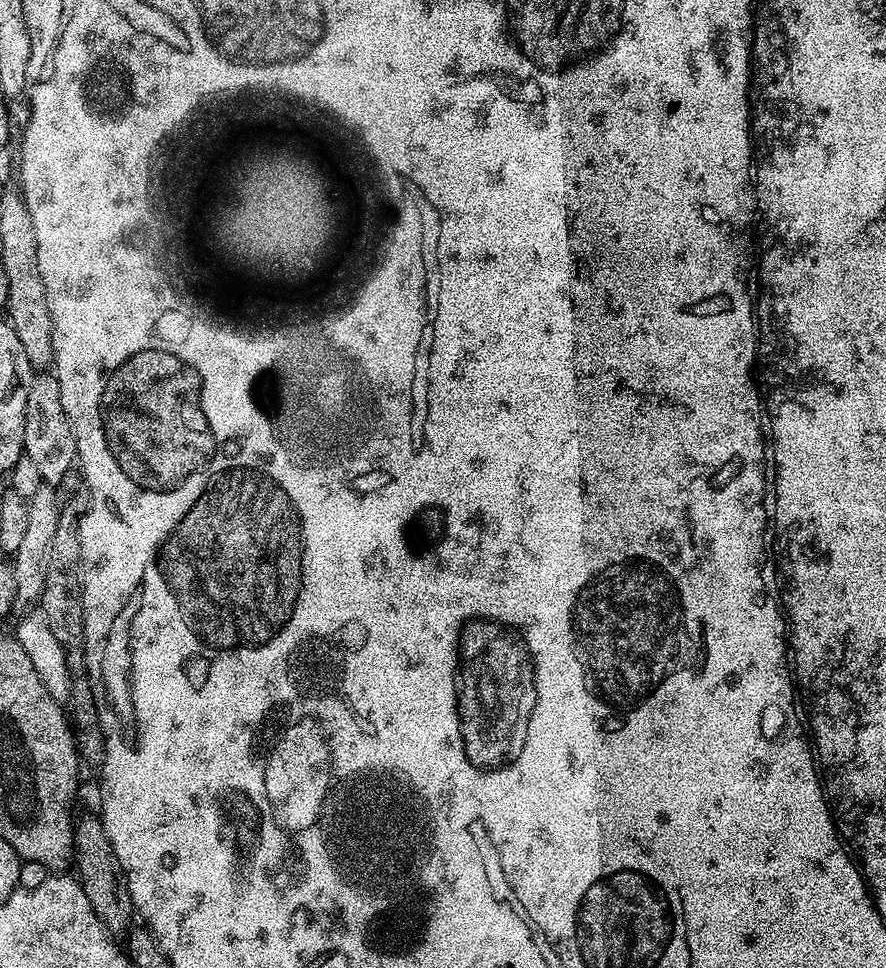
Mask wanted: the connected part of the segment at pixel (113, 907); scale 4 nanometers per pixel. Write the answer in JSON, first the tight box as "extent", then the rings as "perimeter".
{"extent":[72,815,134,933],"perimeter":[[[77,815],[75,817],[72,826],[72,851],[75,875],[78,877],[80,885],[86,890],[86,898],[90,898],[90,906],[94,906],[94,914],[104,923],[109,933],[127,933],[133,923],[131,920],[134,920],[128,882],[125,880],[122,866],[110,846],[110,838],[106,838],[106,830],[102,826],[99,815]]]}

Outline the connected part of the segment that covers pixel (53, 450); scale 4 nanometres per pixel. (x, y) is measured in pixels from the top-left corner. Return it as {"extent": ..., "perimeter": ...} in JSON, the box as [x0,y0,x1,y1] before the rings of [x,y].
{"extent":[24,375,77,486],"perimeter":[[[33,375],[30,398],[26,398],[26,426],[24,427],[24,455],[38,466],[43,483],[55,486],[77,463],[76,439],[66,410],[62,410],[62,390],[55,375]]]}

